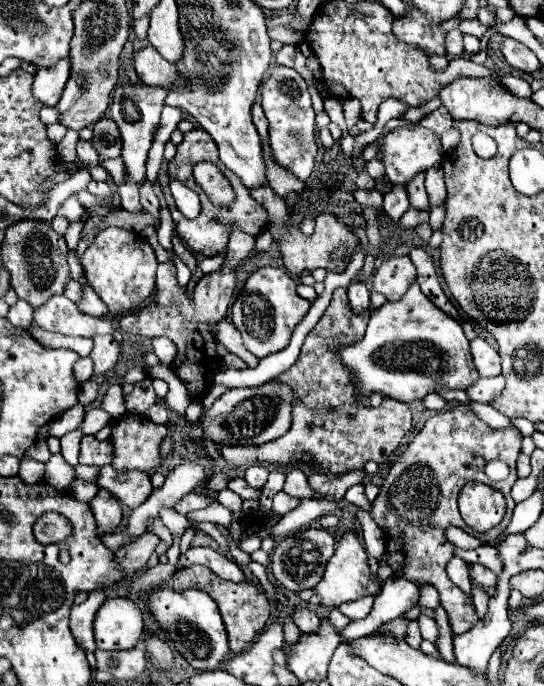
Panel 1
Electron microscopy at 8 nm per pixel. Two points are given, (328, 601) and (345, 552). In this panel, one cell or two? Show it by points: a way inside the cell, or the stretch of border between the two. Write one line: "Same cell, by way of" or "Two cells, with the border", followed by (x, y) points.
Same cell, by way of (343, 575)

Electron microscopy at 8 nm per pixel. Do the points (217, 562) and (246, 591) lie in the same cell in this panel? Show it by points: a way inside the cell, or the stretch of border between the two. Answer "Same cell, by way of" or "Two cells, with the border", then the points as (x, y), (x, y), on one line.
Two cells, with the border (177, 569), (193, 565), (204, 565), (208, 566), (214, 574), (227, 581), (239, 583), (249, 578)

